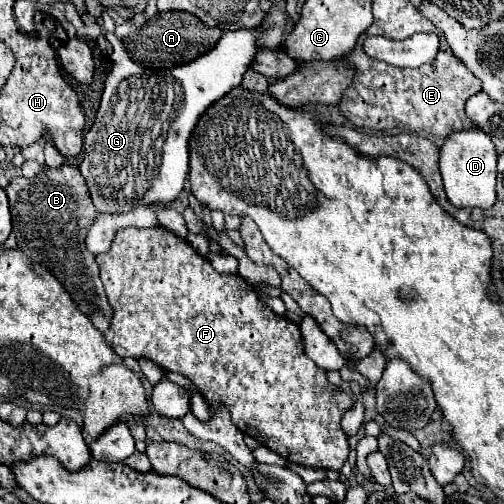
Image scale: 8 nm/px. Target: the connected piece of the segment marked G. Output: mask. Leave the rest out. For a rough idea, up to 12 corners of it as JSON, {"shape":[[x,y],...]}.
{"shape":[[263,24],[165,70],[111,32],[79,170],[97,212],[169,204]]}

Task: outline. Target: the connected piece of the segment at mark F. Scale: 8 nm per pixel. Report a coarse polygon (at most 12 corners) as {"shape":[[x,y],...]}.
{"shape":[[163,226],[97,256],[111,346],[341,470],[353,398],[299,326]]}

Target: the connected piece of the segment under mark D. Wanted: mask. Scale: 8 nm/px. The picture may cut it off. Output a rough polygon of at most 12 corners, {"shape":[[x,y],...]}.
{"shape":[[479,130],[439,150],[453,206],[495,204],[497,152]]}

